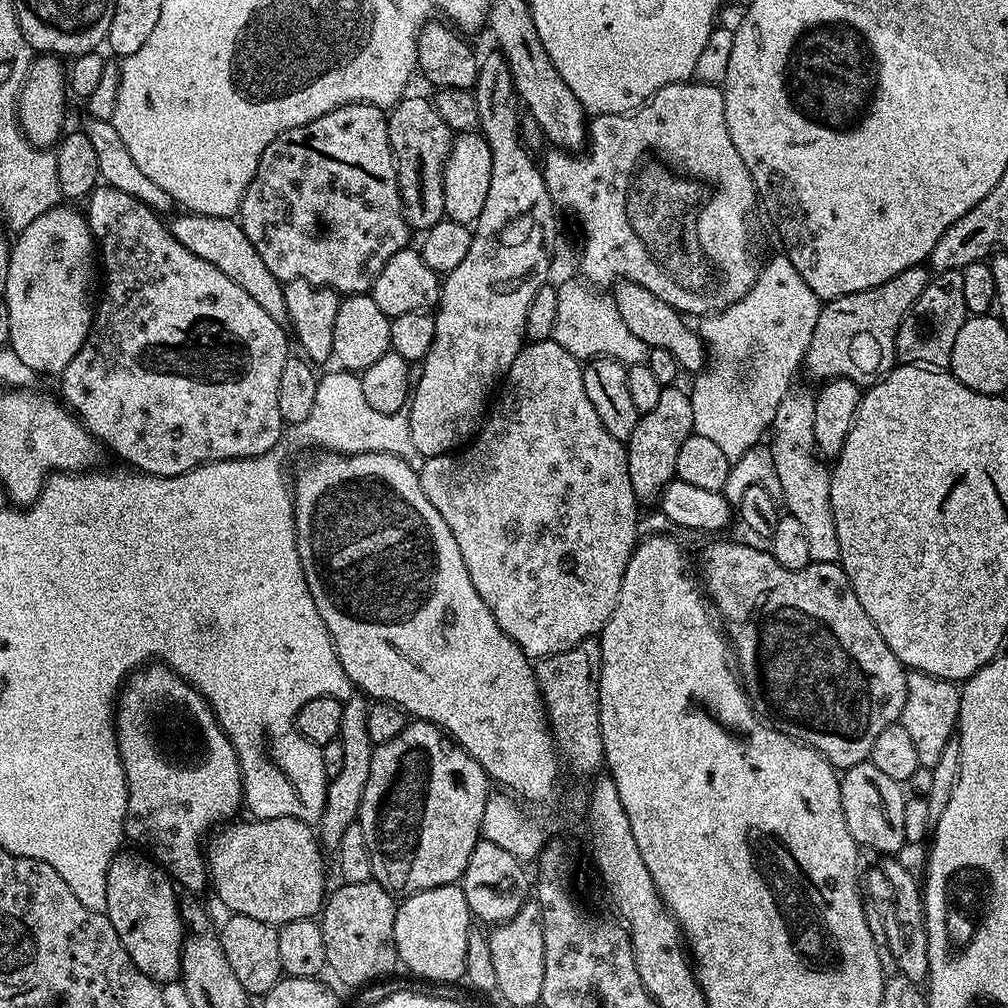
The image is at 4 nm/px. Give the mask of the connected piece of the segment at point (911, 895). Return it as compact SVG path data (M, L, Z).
M888 858L884 864L884 876L892 887L892 909L884 916L884 929L886 930L886 942L888 943L887 955L892 955L892 960L897 964L899 975L910 978L916 984L923 985L928 979L928 927L924 921L924 898L918 887L918 880L908 873L904 864L899 864L896 858Z

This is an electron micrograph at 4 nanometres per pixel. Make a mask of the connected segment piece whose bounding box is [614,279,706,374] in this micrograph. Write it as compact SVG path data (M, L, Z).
M617 280L614 285L614 303L616 312L620 315L620 320L626 322L626 330L634 334L634 338L642 338L642 342L648 345L649 349L661 348L670 350L670 354L675 358L677 365L684 368L691 374L696 374L705 367L706 349L704 341L700 339L699 331L695 327L684 322L685 317L677 312L662 298L650 294L642 286L638 286L633 280Z

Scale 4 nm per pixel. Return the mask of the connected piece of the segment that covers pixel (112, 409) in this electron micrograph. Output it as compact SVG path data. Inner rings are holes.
M97 186L92 189L92 195L87 197L87 204L88 229L98 241L99 255L100 252L104 255L104 297L101 300L99 297L95 305L92 326L84 339L84 345L59 377L59 395L63 403L105 449L108 447L114 455L133 464L128 466L149 476L177 476L214 460L249 460L252 456L269 455L280 440L280 431L286 428L282 410L278 410L278 382L282 379L282 366L286 366L290 355L290 336L285 325L274 322L274 318L270 318L270 314L266 314L266 310L262 310L262 306L258 306L258 302L254 302L254 298L250 298L250 294L246 294L238 282L230 282L230 278L226 278L218 266L210 266L210 262L190 254L186 246L174 239L171 227L167 223L163 224L160 221L163 219L151 208L138 202L138 198L130 198L130 194L122 194L122 190L117 188Z

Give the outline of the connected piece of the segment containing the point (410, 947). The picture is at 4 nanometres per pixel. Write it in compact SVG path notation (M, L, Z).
M459 883L416 892L399 901L394 918L394 942L399 963L424 980L460 980L466 966L466 942L474 917Z

